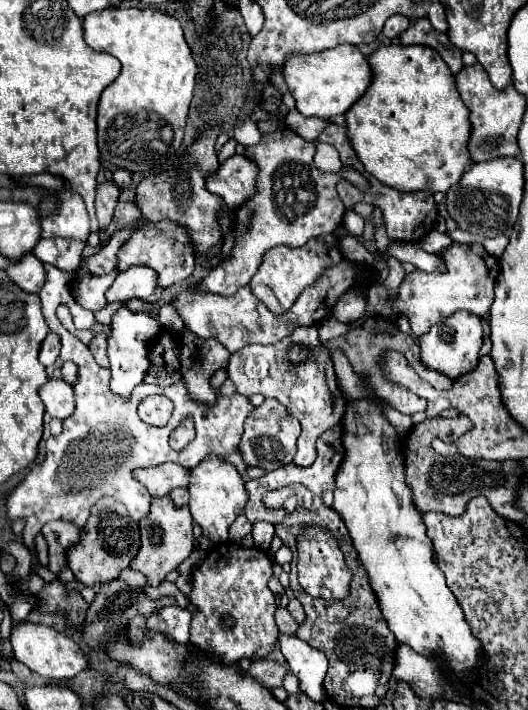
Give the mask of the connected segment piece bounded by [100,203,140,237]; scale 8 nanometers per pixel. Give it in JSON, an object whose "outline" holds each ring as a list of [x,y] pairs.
{"outline":[[[118,203],[118,207],[116,207],[116,215],[114,215],[114,221],[110,223],[110,227],[108,227],[106,231],[100,233],[100,237],[112,235],[114,231],[118,231],[118,229],[122,229],[122,227],[134,223],[136,219],[140,219],[140,211],[138,211],[138,207],[136,207],[134,203]]]}

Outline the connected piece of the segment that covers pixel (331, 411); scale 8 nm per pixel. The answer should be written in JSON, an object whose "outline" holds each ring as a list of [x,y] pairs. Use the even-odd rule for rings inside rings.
{"outline":[[[310,325],[310,327],[296,329],[290,337],[280,341],[280,349],[278,349],[278,343],[276,345],[246,345],[244,349],[232,353],[228,363],[228,375],[234,381],[238,393],[242,395],[262,393],[264,397],[276,397],[282,405],[288,407],[292,415],[298,417],[298,421],[302,423],[302,433],[298,437],[298,453],[294,457],[294,463],[302,467],[312,465],[316,459],[316,449],[314,449],[316,439],[324,433],[324,429],[332,429],[334,425],[340,423],[344,407],[346,407],[346,399],[336,383],[330,353],[322,345],[316,327]],[[294,343],[308,351],[308,357],[302,363],[288,361],[288,349],[292,349]]]}

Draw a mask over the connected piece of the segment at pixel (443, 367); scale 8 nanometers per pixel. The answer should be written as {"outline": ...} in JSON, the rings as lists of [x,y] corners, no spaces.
{"outline":[[[456,311],[448,319],[432,325],[432,329],[420,337],[420,359],[426,367],[458,379],[478,365],[478,351],[482,347],[482,317],[474,313]]]}

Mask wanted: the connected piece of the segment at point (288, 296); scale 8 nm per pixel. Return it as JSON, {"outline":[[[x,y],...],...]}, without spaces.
{"outline":[[[324,235],[324,237],[314,237],[312,241],[308,241],[308,245],[300,247],[300,249],[292,249],[292,247],[274,247],[270,249],[260,263],[260,269],[256,271],[256,275],[252,277],[250,285],[252,285],[252,293],[266,303],[266,307],[276,313],[282,315],[286,313],[294,301],[298,299],[298,295],[314,285],[318,281],[318,277],[324,273],[326,267],[338,263],[342,257],[338,255],[338,239],[334,235]]]}

